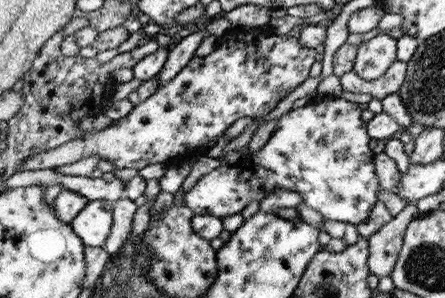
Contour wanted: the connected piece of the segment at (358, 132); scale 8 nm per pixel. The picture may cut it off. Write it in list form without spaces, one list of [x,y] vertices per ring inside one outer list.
[[[343,98],[327,99],[317,105],[289,110],[278,119],[269,141],[253,155],[253,161],[247,165],[249,171],[220,165],[185,193],[183,205],[194,215],[223,218],[241,213],[251,201],[260,200],[261,203],[267,193],[273,193],[275,189],[288,189],[300,193],[306,206],[316,209],[326,218],[353,225],[363,223],[377,203],[377,187],[380,183],[373,165],[375,154],[369,147],[372,138],[369,137],[366,121],[361,120],[361,111],[358,103]]]

